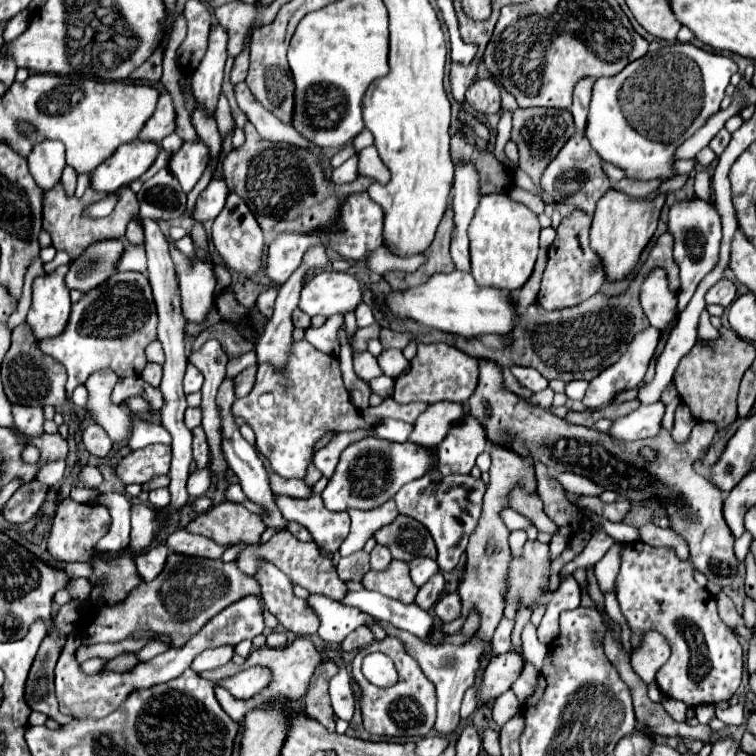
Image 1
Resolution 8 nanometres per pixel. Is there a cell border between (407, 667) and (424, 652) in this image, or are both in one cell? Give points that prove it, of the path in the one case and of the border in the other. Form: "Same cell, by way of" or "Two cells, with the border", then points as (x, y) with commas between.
Two cells, with the border (387, 635), (400, 638), (401, 642), (404, 642), (405, 650), (408, 650), (408, 653), (417, 659), (426, 677), (435, 685), (437, 691), (437, 713)

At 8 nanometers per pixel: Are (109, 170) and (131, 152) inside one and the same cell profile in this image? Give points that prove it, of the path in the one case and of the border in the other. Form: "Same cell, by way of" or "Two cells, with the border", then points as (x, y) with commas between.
Same cell, by way of (119, 161)

